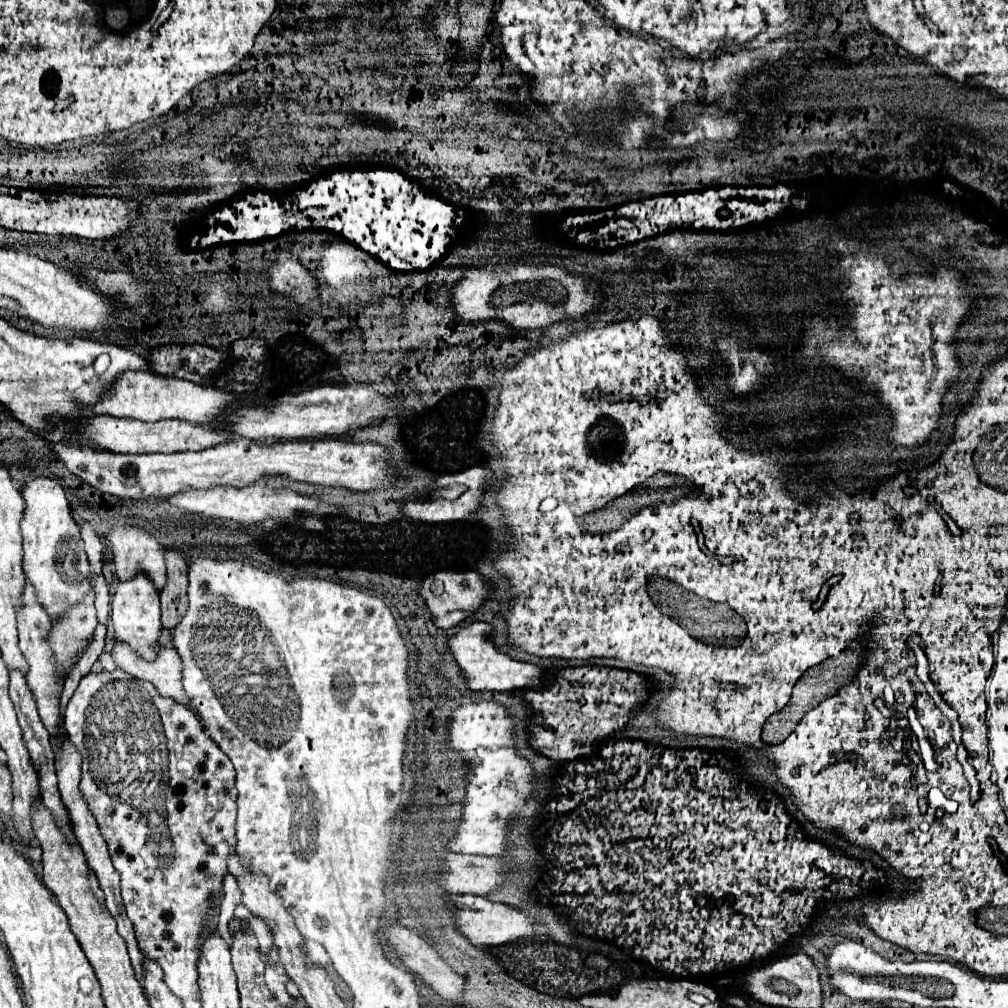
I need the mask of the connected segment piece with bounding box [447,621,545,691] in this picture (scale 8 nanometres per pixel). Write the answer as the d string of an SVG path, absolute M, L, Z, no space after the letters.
M471 623L467 627L463 627L457 635L449 637L447 647L453 653L455 663L459 665L459 671L467 683L469 691L519 691L519 689L539 689L539 685L543 685L543 677L545 669L535 667L531 663L519 663L513 661L509 655L497 651L489 639L487 633L491 631L491 625L487 623Z

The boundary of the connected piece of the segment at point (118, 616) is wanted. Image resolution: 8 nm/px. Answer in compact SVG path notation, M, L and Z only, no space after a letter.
M139 573L129 583L119 583L117 593L113 595L113 611L111 621L115 627L115 639L127 643L139 657L151 661L157 655L159 635L161 635L161 607L159 607L159 593L155 591L151 579Z

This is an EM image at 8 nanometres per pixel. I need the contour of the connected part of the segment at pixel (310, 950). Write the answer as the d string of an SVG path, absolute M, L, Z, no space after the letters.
M303 941L303 949L305 949L305 953L307 953L307 961L309 963L315 963L315 965L327 965L327 961L329 961L329 957L327 957L327 951L323 949L323 945L319 945L319 943L315 943L315 941Z

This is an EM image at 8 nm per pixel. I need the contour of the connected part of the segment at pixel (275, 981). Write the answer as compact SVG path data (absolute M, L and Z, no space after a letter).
M273 947L273 949L269 951L269 955L277 961L277 967L267 965L267 969L265 969L265 981L267 981L267 987L269 987L271 993L279 999L281 1005L291 1007L291 1005L293 1005L293 997L291 997L291 995L287 993L287 989L285 989L285 981L287 981L289 977L287 977L287 973L285 973L283 965L279 963L279 953L277 953L277 949Z

